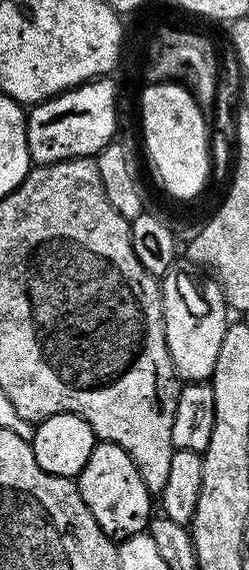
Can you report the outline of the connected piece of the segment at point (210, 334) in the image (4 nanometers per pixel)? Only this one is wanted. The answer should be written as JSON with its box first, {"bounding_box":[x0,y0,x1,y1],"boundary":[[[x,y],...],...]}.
{"bounding_box":[162,272,230,382],"boundary":[[[178,272],[162,280],[164,333],[172,371],[184,382],[208,382],[214,374],[214,362],[218,362],[218,350],[230,323],[230,312],[215,279],[200,281],[188,272]]]}

